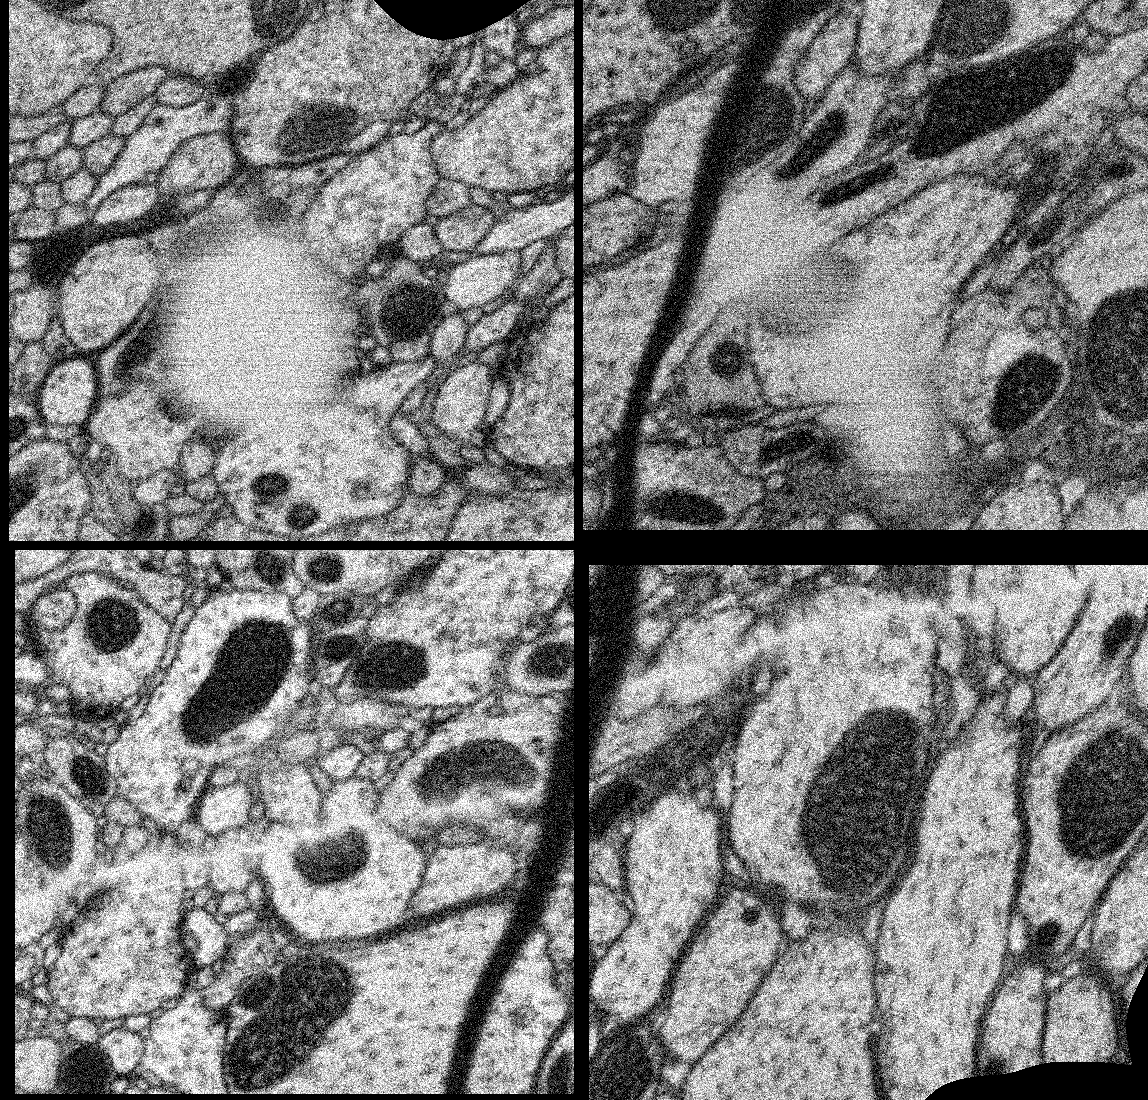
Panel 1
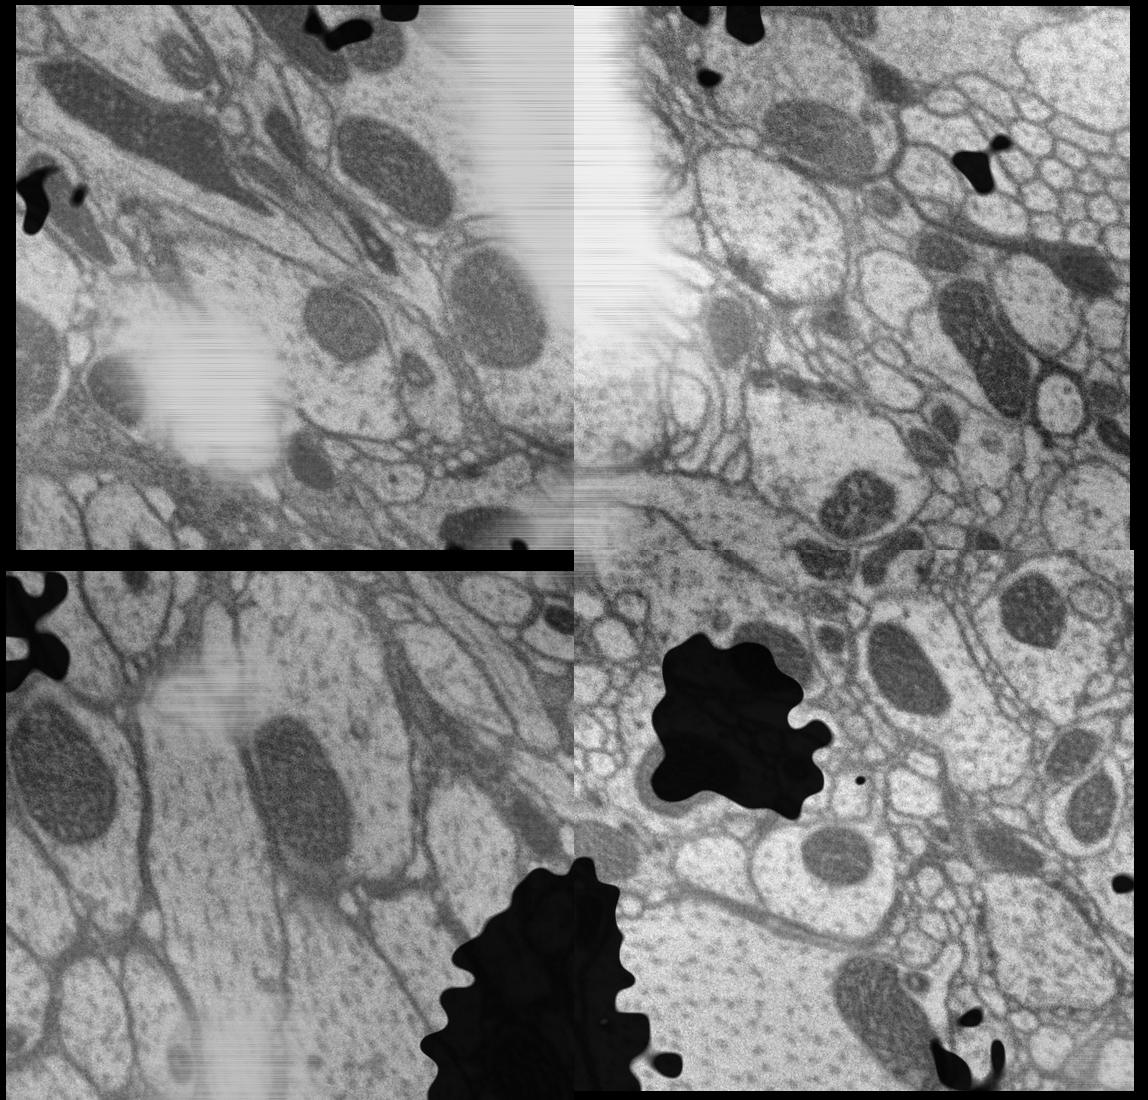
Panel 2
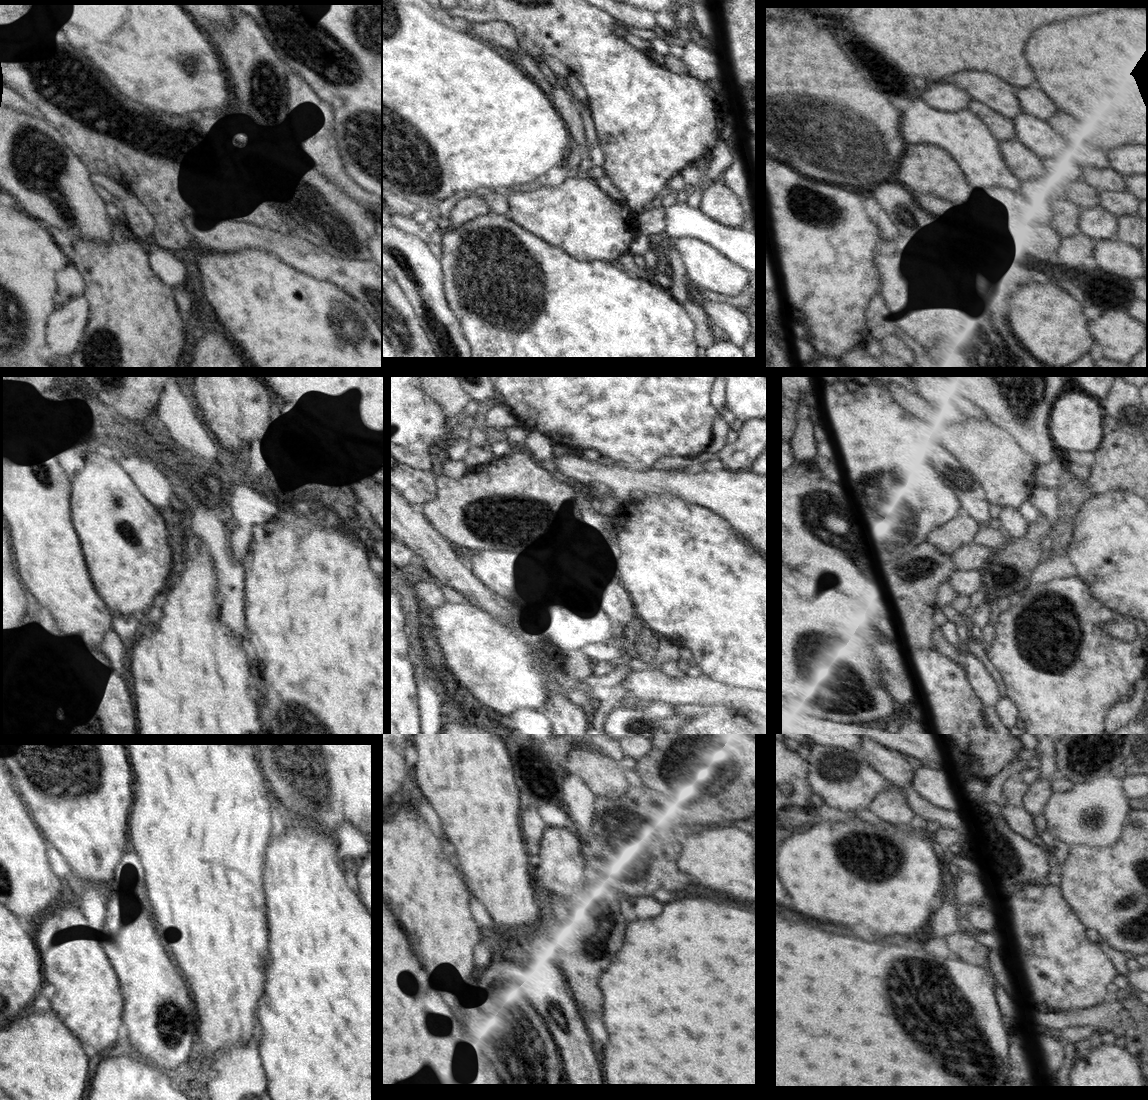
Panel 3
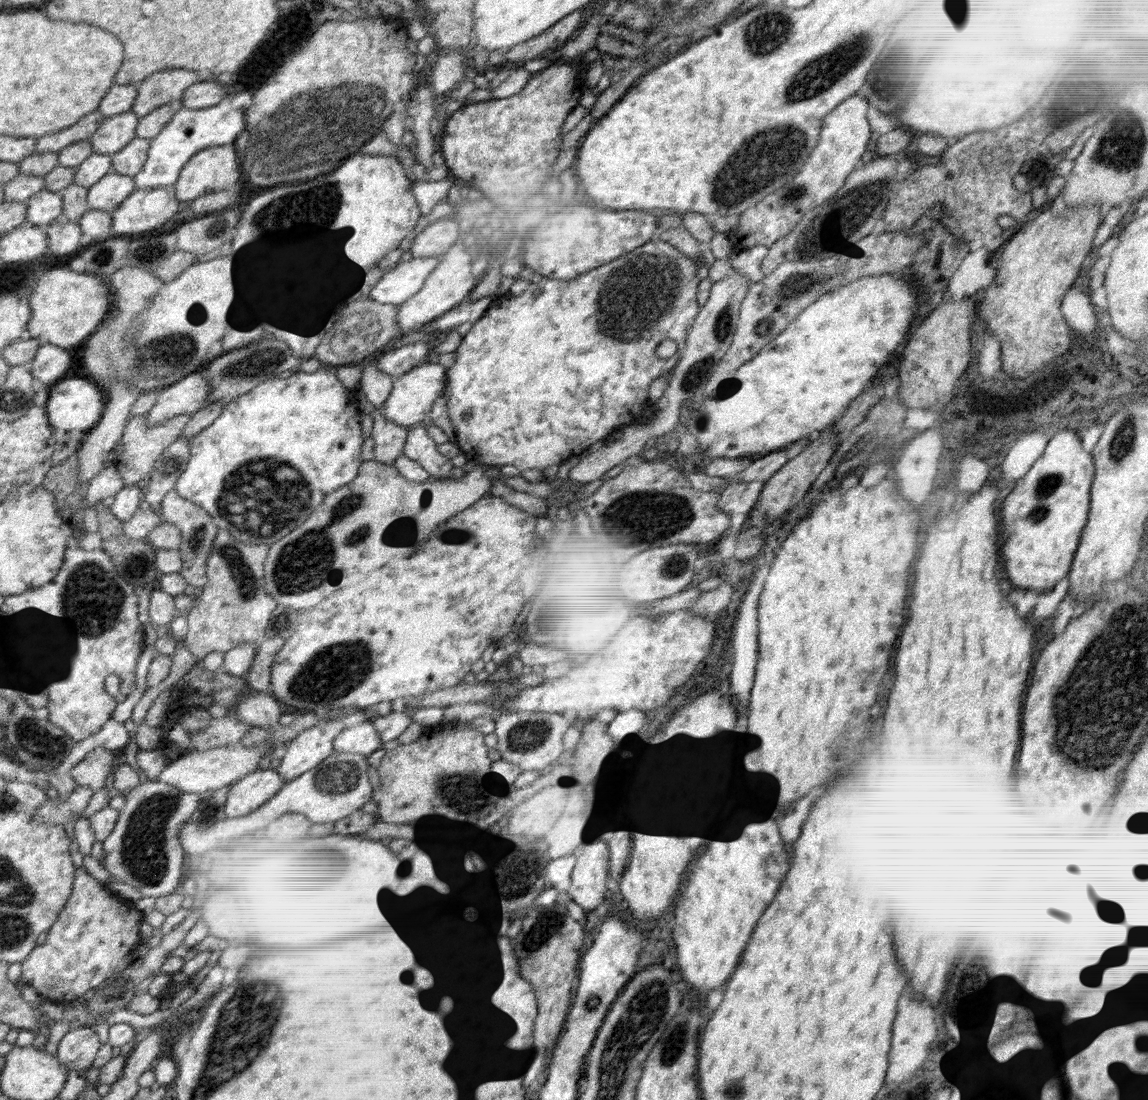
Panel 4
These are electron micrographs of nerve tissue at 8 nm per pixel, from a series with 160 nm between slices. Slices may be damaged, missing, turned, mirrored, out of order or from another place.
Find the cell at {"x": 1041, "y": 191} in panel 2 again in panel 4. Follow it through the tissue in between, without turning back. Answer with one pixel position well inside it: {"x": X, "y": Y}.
{"x": 113, "y": 189}

